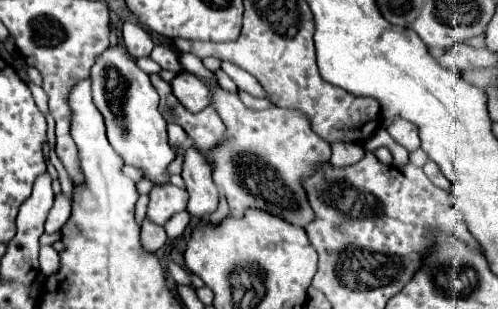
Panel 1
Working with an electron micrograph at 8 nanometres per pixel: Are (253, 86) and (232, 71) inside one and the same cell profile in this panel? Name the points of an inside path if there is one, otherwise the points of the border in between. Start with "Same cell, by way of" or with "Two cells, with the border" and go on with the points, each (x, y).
Same cell, by way of (243, 80)

